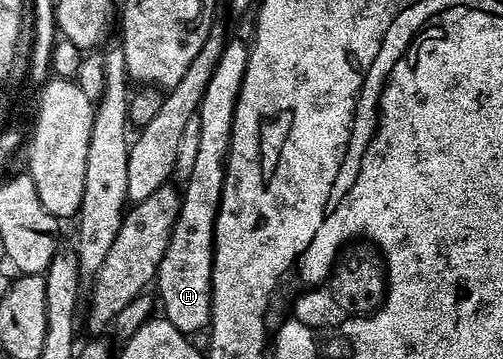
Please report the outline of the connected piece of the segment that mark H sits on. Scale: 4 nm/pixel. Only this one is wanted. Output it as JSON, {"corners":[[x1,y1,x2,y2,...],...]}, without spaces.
{"corners":[[227,38,226,47,220,53,220,61,216,61,216,69,208,80,208,89,204,89,204,97,196,114,198,148,194,151,190,180,186,183,186,192,183,190,180,195,178,216,168,241,168,249,164,249,164,257,160,257,156,299,161,314,187,337,194,337,197,331,205,332,210,326,214,226,224,189,226,157,230,154,230,132,234,130,236,101,244,73,248,69,250,49,251,44,247,40,245,43,242,39]]}

